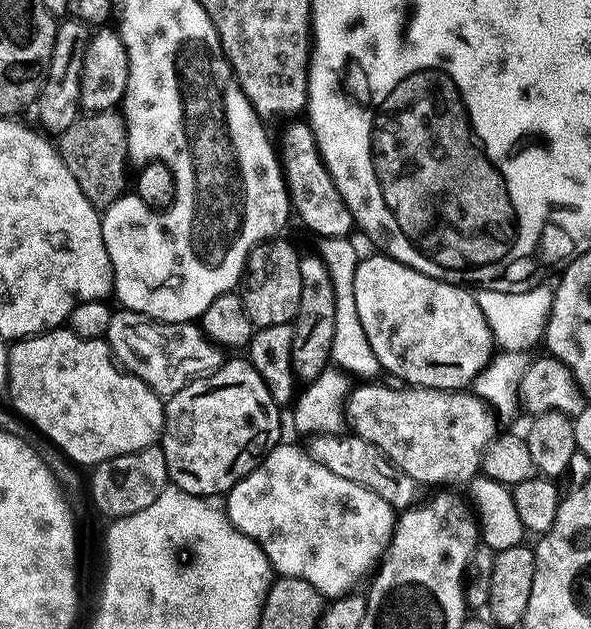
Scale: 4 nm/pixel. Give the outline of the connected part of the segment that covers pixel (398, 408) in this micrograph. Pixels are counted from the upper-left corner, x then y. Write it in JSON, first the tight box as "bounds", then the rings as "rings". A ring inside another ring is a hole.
{"bounds":[345,385,496,488],"rings":[[[355,385],[346,401],[345,411],[353,433],[376,444],[404,472],[408,472],[419,484],[426,482],[434,488],[442,488],[445,482],[469,484],[480,474],[482,455],[496,437],[493,409],[477,394],[460,390],[428,390],[425,386],[399,388],[394,386]]]}

